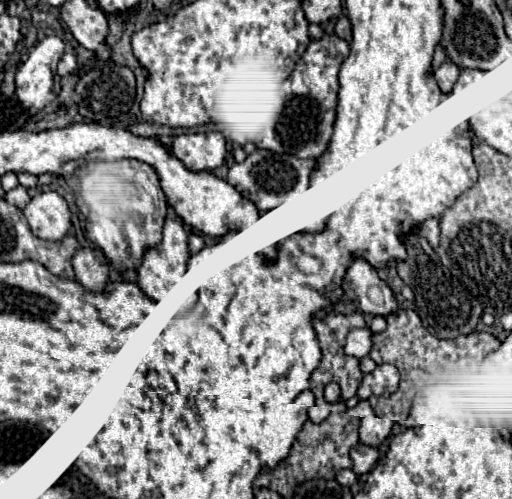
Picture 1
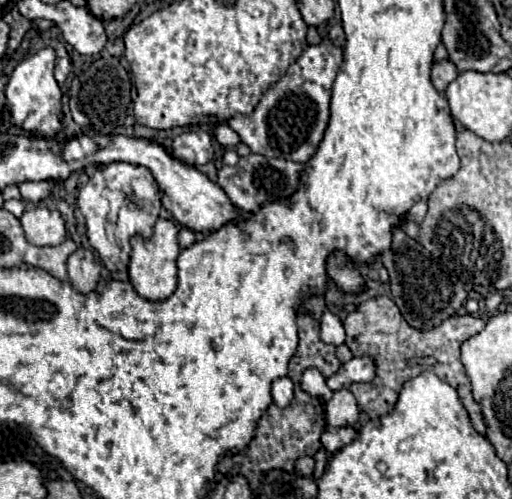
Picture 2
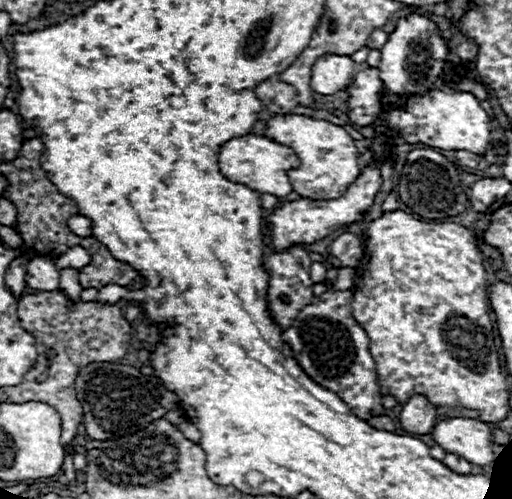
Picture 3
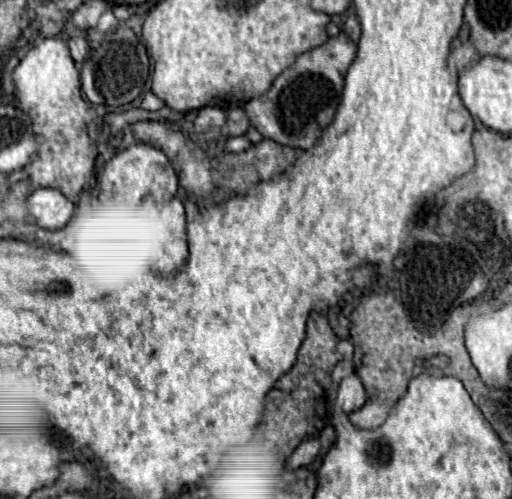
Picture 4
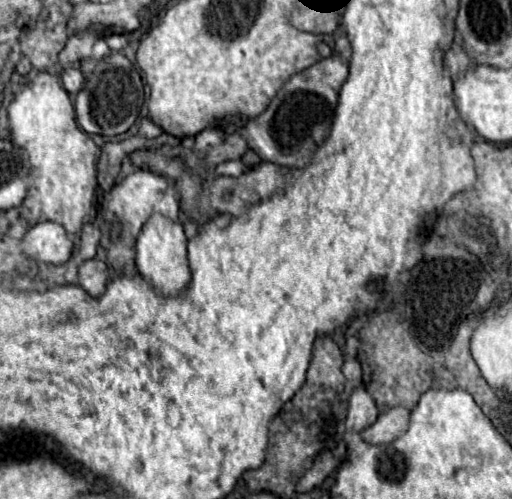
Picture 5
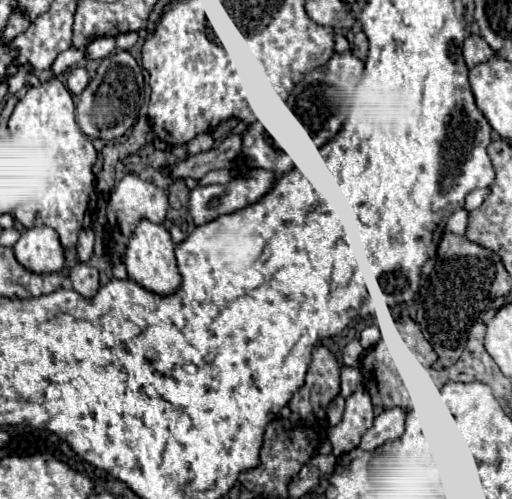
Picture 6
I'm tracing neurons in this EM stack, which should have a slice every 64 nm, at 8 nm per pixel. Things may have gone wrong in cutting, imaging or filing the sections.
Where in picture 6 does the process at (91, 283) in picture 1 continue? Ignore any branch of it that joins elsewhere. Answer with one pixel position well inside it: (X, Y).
(85, 279)

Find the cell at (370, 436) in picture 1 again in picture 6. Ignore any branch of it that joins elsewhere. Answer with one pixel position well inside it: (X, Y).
(358, 418)

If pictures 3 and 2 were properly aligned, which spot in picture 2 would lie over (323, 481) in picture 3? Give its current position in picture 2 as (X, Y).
(413, 66)

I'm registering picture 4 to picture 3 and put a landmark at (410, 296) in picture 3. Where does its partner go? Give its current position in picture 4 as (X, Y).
(227, 49)

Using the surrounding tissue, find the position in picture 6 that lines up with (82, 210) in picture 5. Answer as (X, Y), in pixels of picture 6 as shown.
(77, 214)

